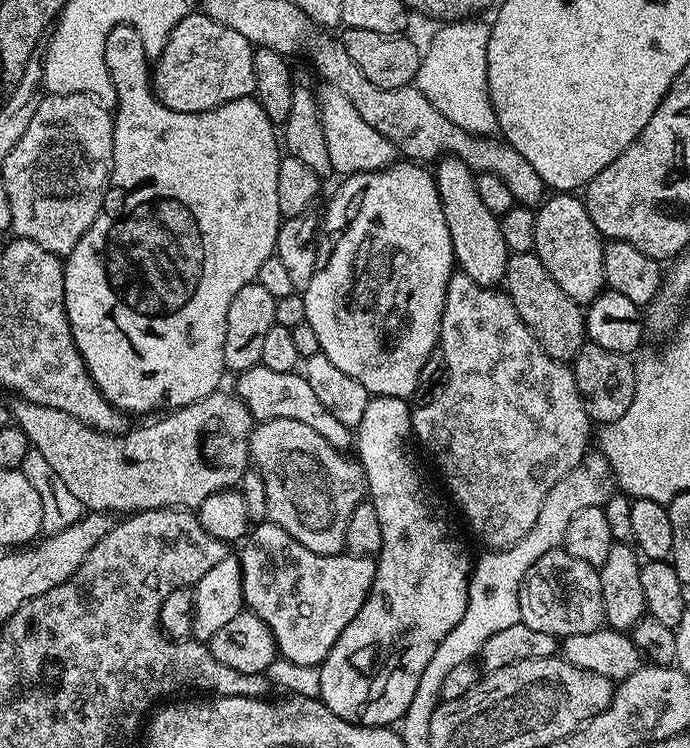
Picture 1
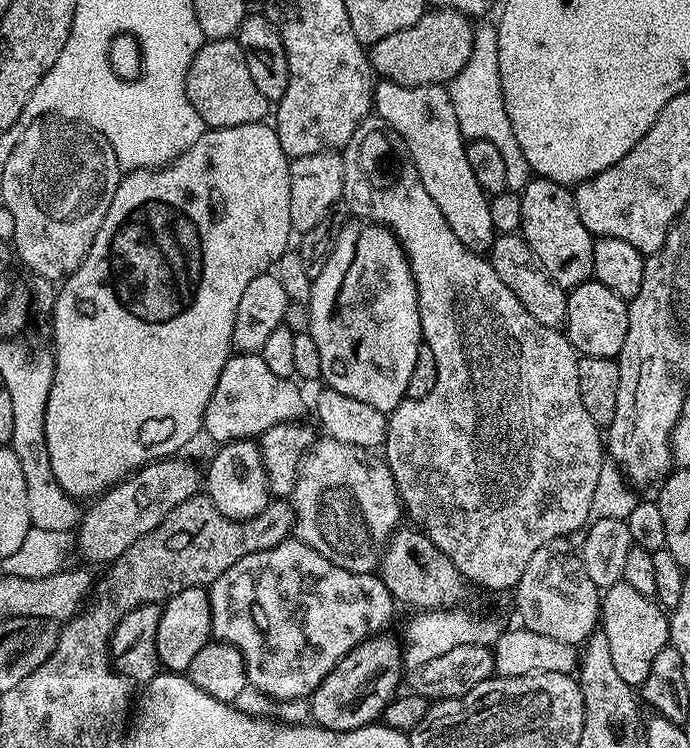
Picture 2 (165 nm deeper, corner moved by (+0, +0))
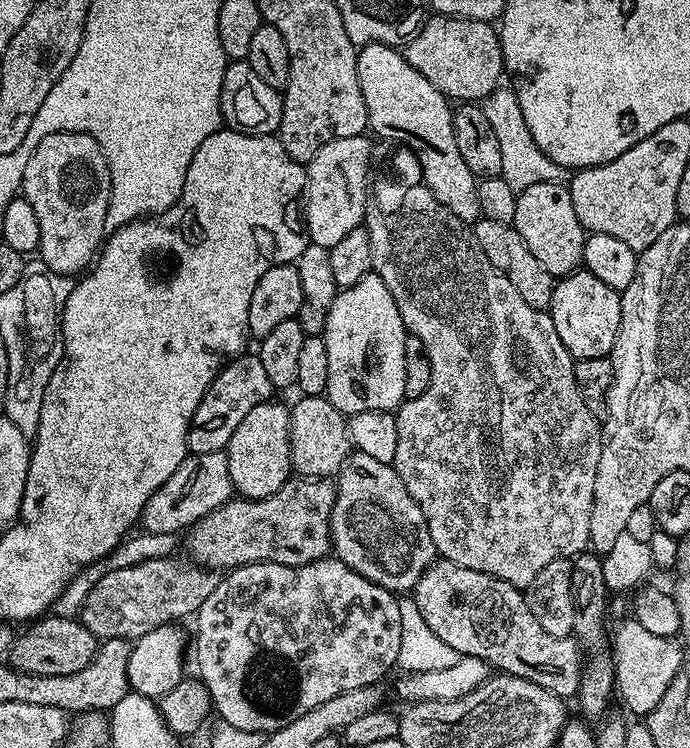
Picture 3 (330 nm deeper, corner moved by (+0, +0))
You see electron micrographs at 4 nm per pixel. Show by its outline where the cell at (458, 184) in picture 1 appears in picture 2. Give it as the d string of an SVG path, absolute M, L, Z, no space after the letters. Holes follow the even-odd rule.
M380 80L374 88L374 112L404 142L414 166L418 170L418 178L422 178L422 186L426 186L426 194L438 202L438 210L442 210L442 218L450 225L450 230L458 237L458 242L472 252L487 253L496 240L498 233L494 230L494 221L490 218L490 199L487 192L478 186L478 178L474 178L474 170L470 170L470 158L466 141L460 132L458 118L454 115L454 102L450 102L447 87L439 84L426 86L402 86L389 80Z

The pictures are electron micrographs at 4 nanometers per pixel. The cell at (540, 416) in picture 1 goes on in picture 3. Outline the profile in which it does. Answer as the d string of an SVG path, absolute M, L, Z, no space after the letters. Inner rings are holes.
M403 146L393 149L388 156L388 165L380 172L384 180L371 181L363 227L368 228L366 239L375 275L380 276L390 294L394 294L394 302L398 302L398 312L402 314L405 328L411 335L422 338L422 346L426 346L426 354L430 354L430 386L426 386L426 394L422 394L422 398L405 400L395 409L398 450L394 450L392 464L398 478L402 478L402 486L410 490L410 498L418 502L428 523L430 538L443 559L482 574L490 574L524 590L534 582L534 578L538 578L543 568L550 566L550 562L571 558L589 547L590 514L594 506L592 477L598 474L602 424L594 414L590 414L590 410L586 410L586 402L582 402L582 394L574 378L572 355L566 346L562 346L562 338L558 338L558 330L554 330L551 315L530 306L530 302L526 302L526 298L522 298L522 294L518 294L518 290L514 290L508 279L488 261L486 254L482 254L469 225L450 214L448 207L434 198L432 191L421 182L424 172L414 153Z

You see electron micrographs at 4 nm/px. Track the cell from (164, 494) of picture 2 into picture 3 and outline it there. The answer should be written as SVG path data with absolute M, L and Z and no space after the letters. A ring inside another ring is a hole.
M224 452L197 456L189 454L178 466L178 470L174 470L174 474L170 474L170 478L166 478L163 486L146 502L142 513L143 531L176 536L183 528L184 531L191 529L206 514L224 507L233 496L230 466Z

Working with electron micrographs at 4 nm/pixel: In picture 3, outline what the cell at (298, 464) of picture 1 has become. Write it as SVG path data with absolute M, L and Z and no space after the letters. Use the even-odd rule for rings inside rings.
M353 451L348 461L340 467L334 480L334 487L336 497L332 503L328 525L335 559L341 560L343 564L362 574L362 578L382 586L388 592L411 593L424 569L437 559L438 553L428 533L428 523L418 502L414 502L414 498L410 498L410 490L402 486L402 478L398 478L395 467L386 462L378 462L378 458L370 458L370 454Z

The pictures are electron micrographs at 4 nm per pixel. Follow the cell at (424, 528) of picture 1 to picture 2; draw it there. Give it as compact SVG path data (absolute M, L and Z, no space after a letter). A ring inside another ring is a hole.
M377 634L362 641L350 654L346 654L326 674L310 697L311 721L320 728L335 732L349 732L381 719L384 707L397 695L396 686L402 682L401 645L388 634Z

